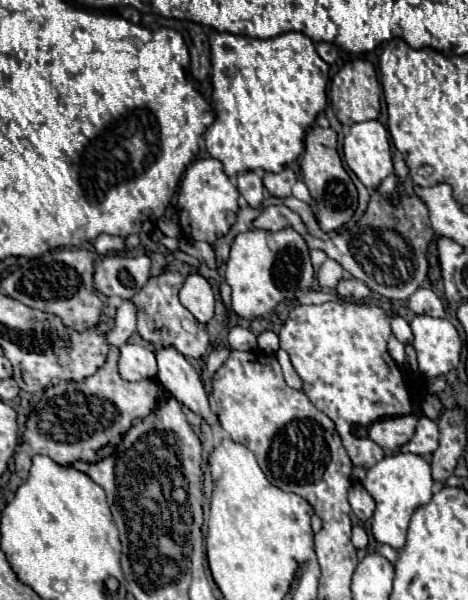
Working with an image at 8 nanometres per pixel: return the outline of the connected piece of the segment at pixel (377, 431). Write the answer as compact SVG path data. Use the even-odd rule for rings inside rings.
M413 415L385 417L369 425L369 437L389 453L411 439L415 425L417 425L417 417Z

